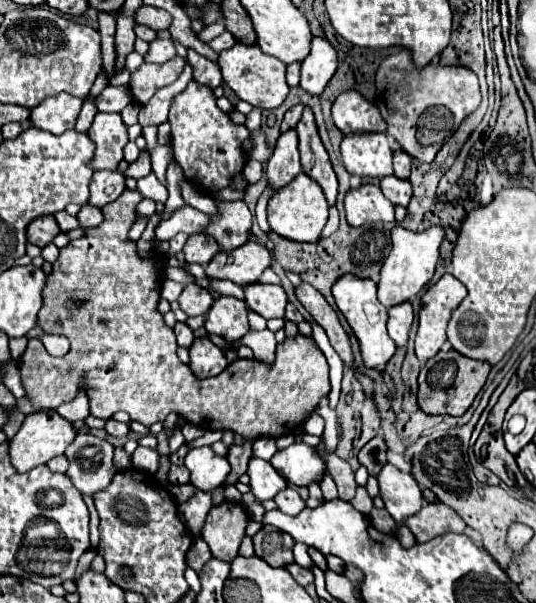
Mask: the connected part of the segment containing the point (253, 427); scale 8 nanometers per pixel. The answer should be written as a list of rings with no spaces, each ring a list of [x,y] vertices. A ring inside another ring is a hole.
[[[124,190],[118,200],[102,208],[104,224],[100,224],[100,228],[86,230],[86,238],[72,240],[60,250],[60,258],[54,262],[54,270],[48,274],[48,284],[44,286],[44,304],[38,314],[38,326],[46,332],[66,336],[70,340],[70,352],[62,358],[54,358],[46,354],[40,340],[28,340],[28,348],[18,360],[28,398],[38,410],[52,410],[64,402],[72,402],[84,386],[90,400],[90,414],[104,420],[112,418],[118,410],[124,410],[132,420],[152,426],[158,420],[164,422],[170,412],[176,412],[204,430],[232,430],[248,440],[256,440],[258,436],[278,438],[282,434],[290,434],[298,424],[306,422],[306,418],[316,410],[320,398],[330,392],[328,362],[322,350],[310,338],[298,334],[298,338],[286,338],[286,342],[278,346],[276,362],[270,366],[258,360],[238,358],[220,376],[208,380],[192,376],[190,368],[176,356],[178,346],[174,332],[166,328],[162,314],[156,312],[160,300],[158,272],[164,268],[162,260],[156,252],[150,252],[150,256],[142,260],[136,254],[136,242],[126,238],[136,216],[134,208],[140,200],[142,196],[138,190]]]

